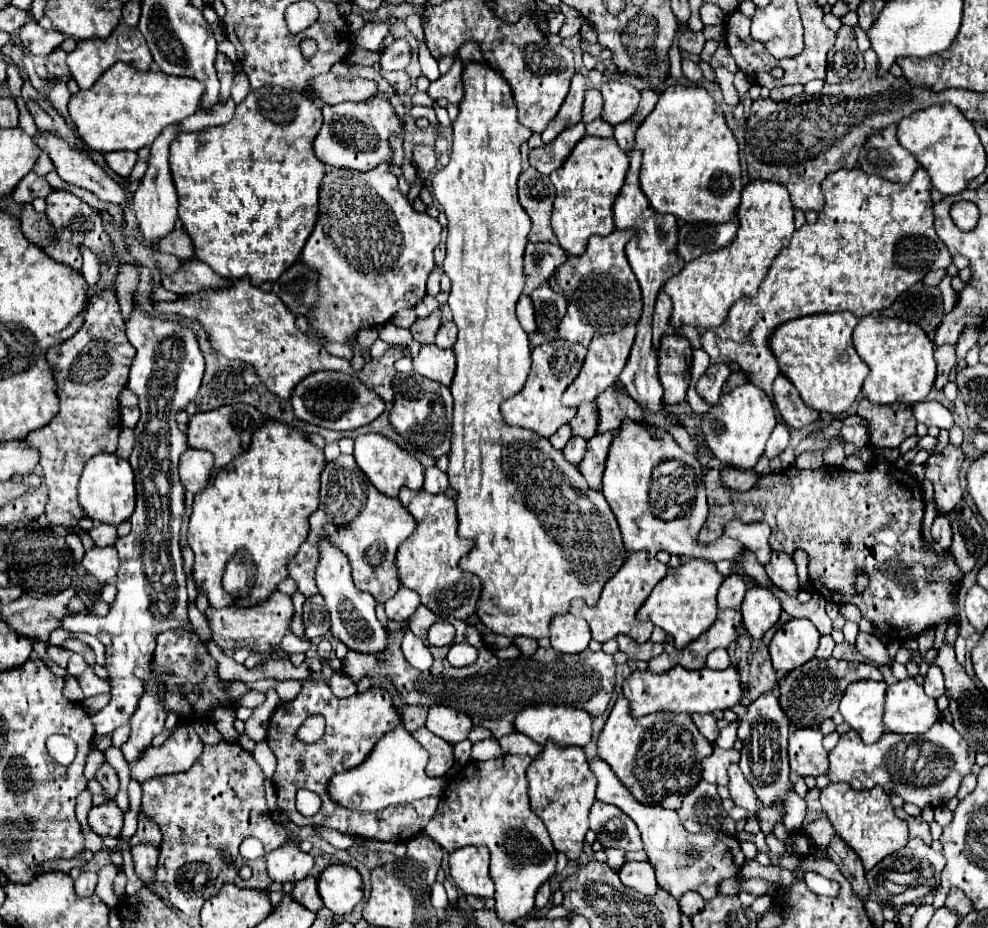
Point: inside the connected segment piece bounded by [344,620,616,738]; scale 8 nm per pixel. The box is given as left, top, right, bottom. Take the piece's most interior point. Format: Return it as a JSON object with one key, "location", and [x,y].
{"location":[491,691]}

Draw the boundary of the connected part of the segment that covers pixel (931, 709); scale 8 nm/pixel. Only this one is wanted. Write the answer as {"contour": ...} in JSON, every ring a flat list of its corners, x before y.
{"contour":[[898,680,888,686,884,704,884,726,898,734,922,734,938,720,936,700,924,694,924,688,914,680]]}

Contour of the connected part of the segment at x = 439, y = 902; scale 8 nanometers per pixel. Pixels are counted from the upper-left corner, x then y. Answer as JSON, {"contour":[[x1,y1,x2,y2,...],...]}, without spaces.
{"contour":[[434,882,434,886,430,888,430,902,436,910,444,910,448,906,448,898,446,898,444,886,440,882]]}

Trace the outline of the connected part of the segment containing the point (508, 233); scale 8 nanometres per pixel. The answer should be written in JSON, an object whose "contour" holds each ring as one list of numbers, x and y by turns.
{"contour":[[466,62,464,70,462,70,462,86,464,86,464,98,458,104,458,118,452,122,452,154,450,154,450,162,438,170,432,176,430,188,432,188,432,196,434,200,442,206,442,210,446,212,448,218,448,254,444,260,444,272,450,276,451,290,448,296,448,306,452,314,454,314,454,322,458,326,458,340,454,344,454,352,456,352,456,376,452,380,450,392,454,396,454,436,452,436,452,450,448,454,450,458,450,466,448,466,448,478,450,478,450,486,458,492,458,500,456,500,456,508,458,508,458,534,462,538,474,538,476,546,460,560,460,568,466,572,474,572,480,576,482,580,482,594,480,594,480,602,478,602,478,610,476,614,480,616,480,620,498,634,504,636,530,636,530,638,542,638,548,636,548,626,550,626,550,618,554,614,566,614,570,608,570,602,574,598,582,598,588,606,594,606,598,602,598,596,606,584,606,580,610,580,610,576,614,576,614,572,618,572,618,568,622,566,622,560,626,560,626,556,622,558,622,536,618,532,618,524,614,520,614,514,608,506,608,502,604,500,602,492,596,492,594,488,590,488,584,480,584,476,580,474,580,470,570,464,564,458,564,452,558,448,552,448,550,440,544,440,536,434,532,434,530,430,524,430,520,426,508,426,502,418,500,412,500,405,504,398,510,398,518,392,518,388,524,386,524,380,528,376,530,370,530,348,528,348,528,334,524,332,524,328,520,326,514,306,518,302,518,296,522,294,524,288,524,264,522,264,522,254,524,248,528,244,528,232,532,228,532,220,530,216,524,212,524,208,518,202,518,176,522,172,522,164,520,164,520,144,526,142,530,138,530,130,526,130,518,118,516,118,516,102,512,96,512,90,508,86,508,82,504,80,502,72,498,68,492,68,488,62]]}

